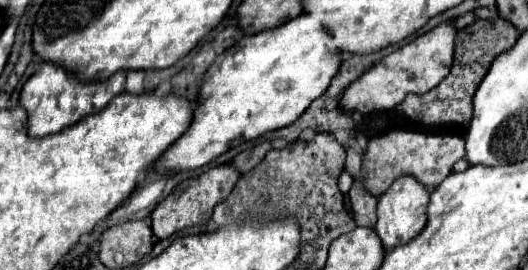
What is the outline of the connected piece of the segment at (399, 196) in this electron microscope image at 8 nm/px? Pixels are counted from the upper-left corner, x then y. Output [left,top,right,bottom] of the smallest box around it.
[374,177,430,251]

